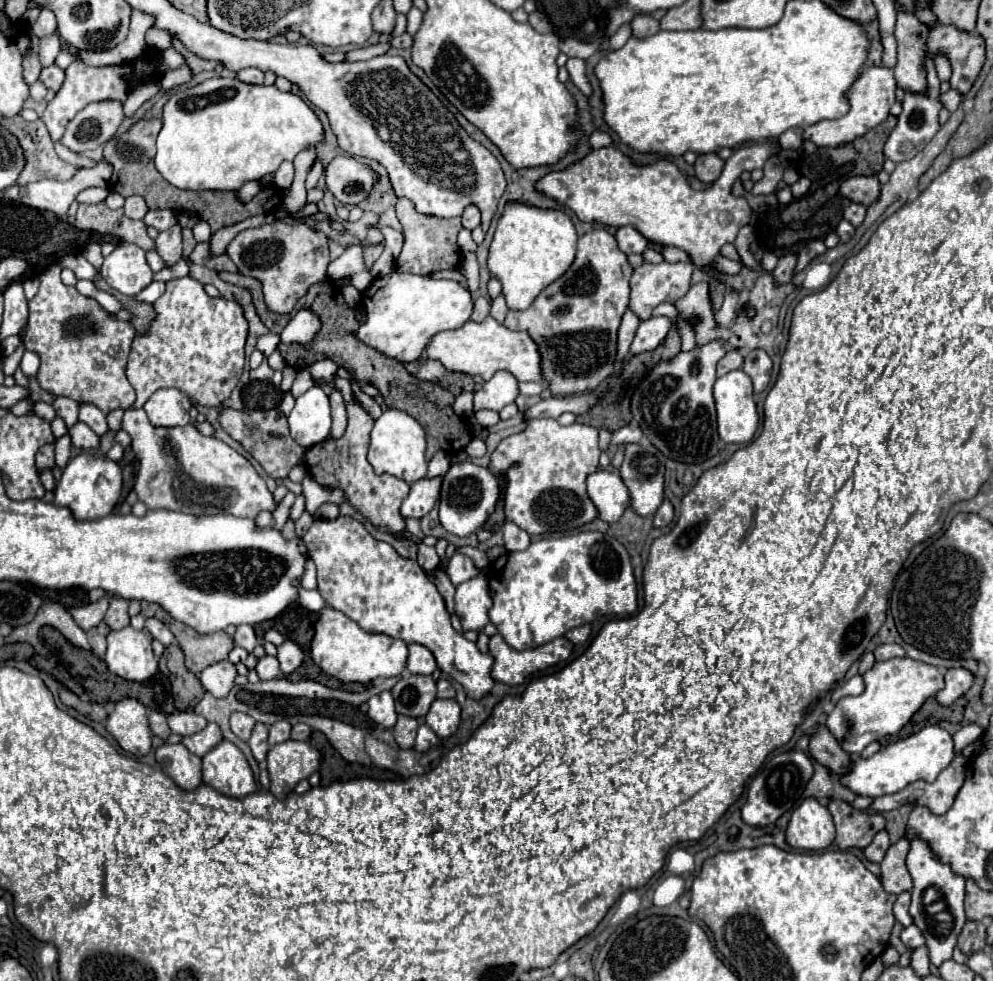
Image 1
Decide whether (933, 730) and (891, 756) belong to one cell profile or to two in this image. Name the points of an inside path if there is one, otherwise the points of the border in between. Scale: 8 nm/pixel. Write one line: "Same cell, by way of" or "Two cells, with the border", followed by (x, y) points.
Same cell, by way of (922, 750)

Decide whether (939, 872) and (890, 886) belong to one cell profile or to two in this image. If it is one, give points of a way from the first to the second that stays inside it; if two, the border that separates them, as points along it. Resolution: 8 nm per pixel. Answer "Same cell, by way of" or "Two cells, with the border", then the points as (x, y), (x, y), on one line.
Two cells, with the border (910, 840), (911, 847), (910, 852), (907, 856), (906, 865), (913, 879), (913, 887), (911, 892)

